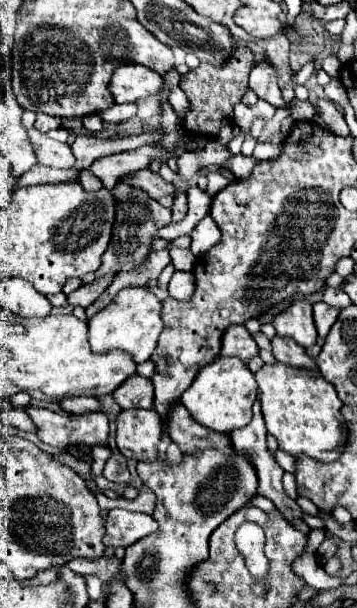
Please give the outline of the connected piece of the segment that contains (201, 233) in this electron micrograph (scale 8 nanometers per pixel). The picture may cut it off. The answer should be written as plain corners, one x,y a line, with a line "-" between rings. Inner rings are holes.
207,214
203,220
199,220
199,224
195,226
195,230
191,232
191,252
195,256
203,256
205,252
209,252
215,244
219,244
221,240
221,232
215,224
215,220

